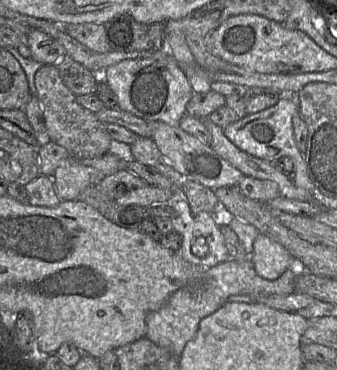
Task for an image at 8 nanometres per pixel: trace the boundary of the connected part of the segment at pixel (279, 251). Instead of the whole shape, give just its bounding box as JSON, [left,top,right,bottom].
[251,233,297,280]

